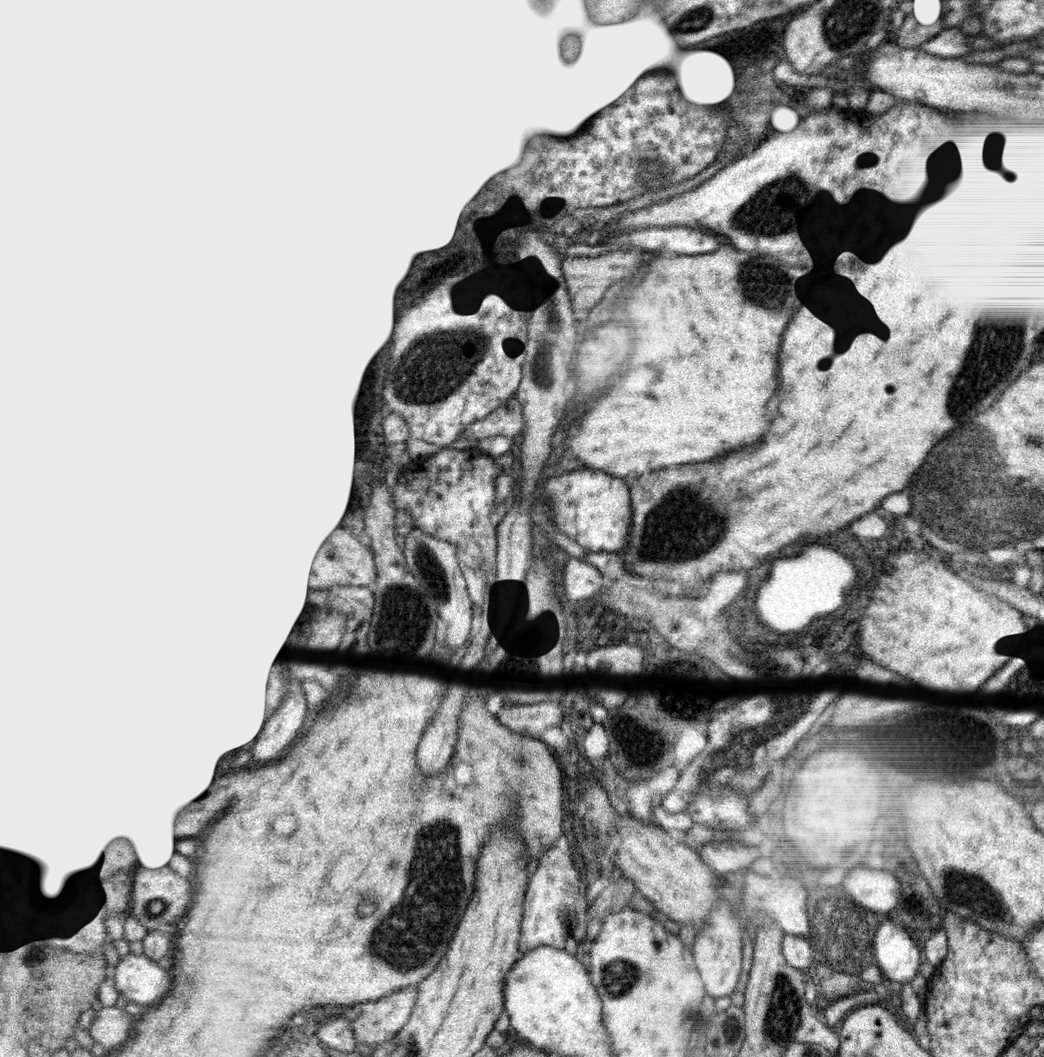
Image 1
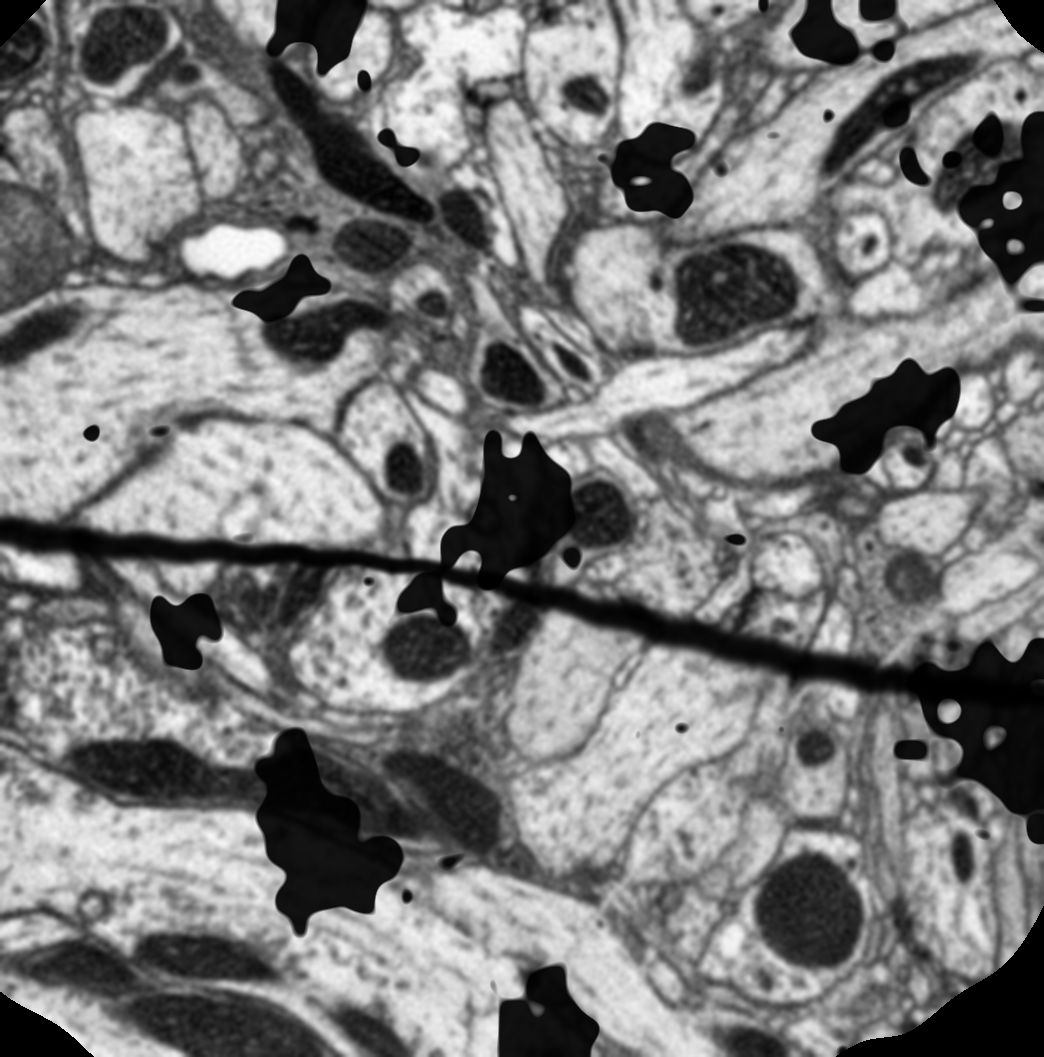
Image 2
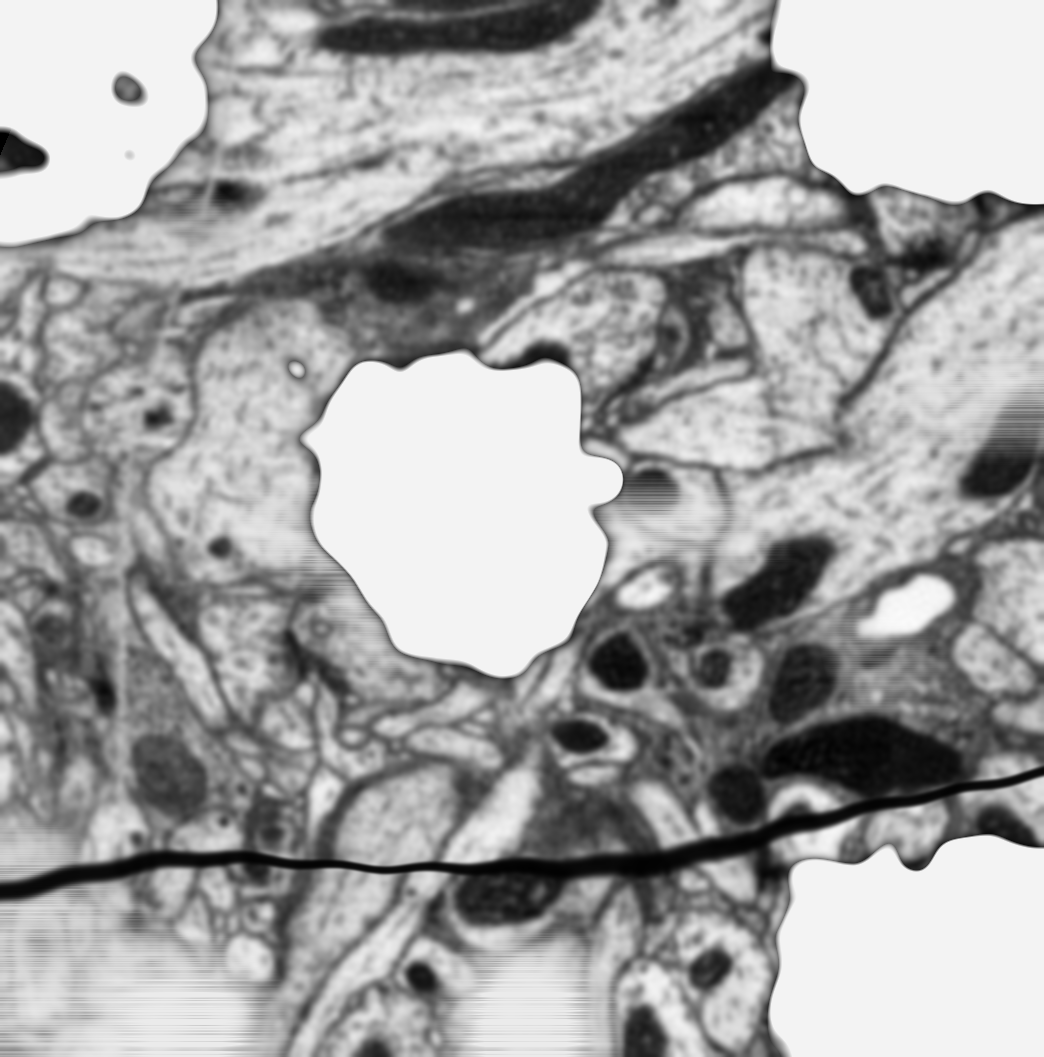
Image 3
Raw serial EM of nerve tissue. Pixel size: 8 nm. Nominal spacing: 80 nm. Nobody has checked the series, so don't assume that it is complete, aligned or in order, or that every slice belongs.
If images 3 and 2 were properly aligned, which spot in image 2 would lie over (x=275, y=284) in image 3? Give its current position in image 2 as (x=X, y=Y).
(x=540, y=865)

